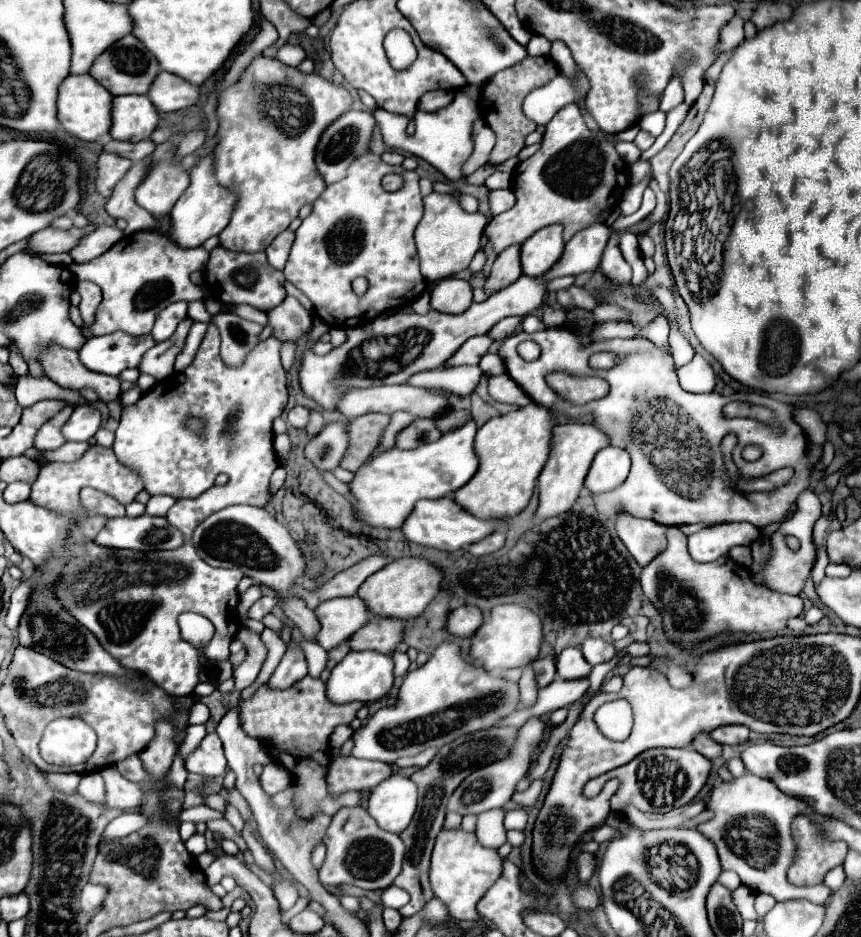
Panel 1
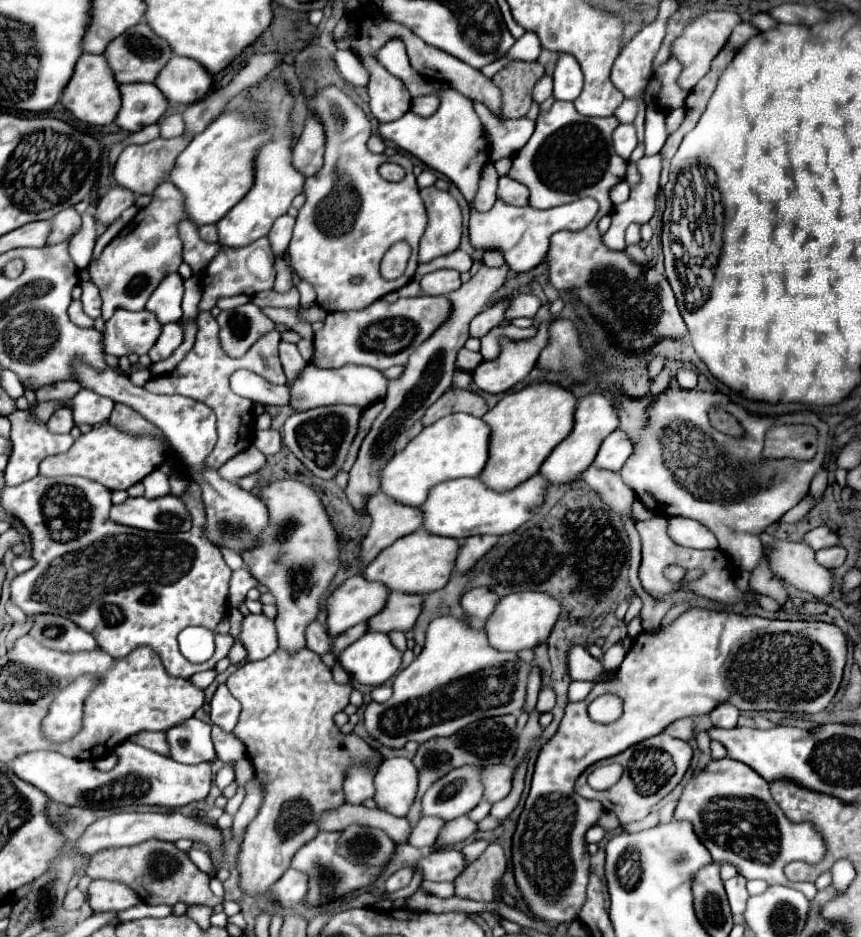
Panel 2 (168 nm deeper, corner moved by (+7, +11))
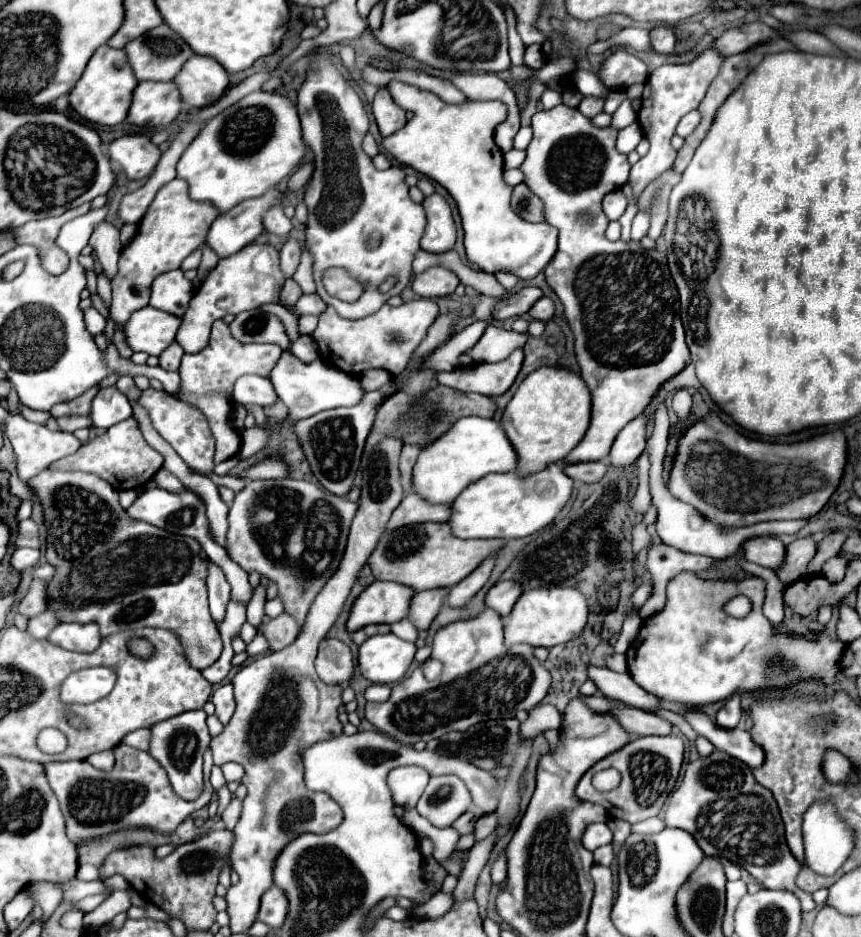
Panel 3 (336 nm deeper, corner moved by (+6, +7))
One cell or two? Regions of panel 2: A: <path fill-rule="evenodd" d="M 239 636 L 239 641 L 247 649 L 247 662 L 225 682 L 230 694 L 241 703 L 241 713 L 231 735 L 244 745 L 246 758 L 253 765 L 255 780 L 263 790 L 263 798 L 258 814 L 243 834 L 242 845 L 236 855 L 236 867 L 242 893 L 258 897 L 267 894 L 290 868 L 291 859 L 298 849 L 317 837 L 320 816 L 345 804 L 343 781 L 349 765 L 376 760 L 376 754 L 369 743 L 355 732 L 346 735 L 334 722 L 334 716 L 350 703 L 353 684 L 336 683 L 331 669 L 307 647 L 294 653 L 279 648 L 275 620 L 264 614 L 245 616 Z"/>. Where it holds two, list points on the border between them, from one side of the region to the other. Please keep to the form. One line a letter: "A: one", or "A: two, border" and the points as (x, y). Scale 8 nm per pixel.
A: two, border (279, 648), (264, 658), (247, 662)

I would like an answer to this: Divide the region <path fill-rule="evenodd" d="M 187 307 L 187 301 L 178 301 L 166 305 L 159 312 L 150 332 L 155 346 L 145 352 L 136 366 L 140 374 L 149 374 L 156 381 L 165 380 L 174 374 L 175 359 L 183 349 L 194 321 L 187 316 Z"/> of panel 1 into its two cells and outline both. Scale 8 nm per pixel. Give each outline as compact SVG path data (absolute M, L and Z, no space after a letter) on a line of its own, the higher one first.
M178 301L166 305L159 312L153 329L150 332L155 343L165 342L175 333L177 325L188 315L187 301Z
M189 316L181 320L180 325L177 325L175 333L165 342L155 343L149 351L145 352L144 357L141 357L138 368L140 374L149 374L156 381L165 380L171 374L174 374L174 363L177 354L183 349L186 336L193 324Z

